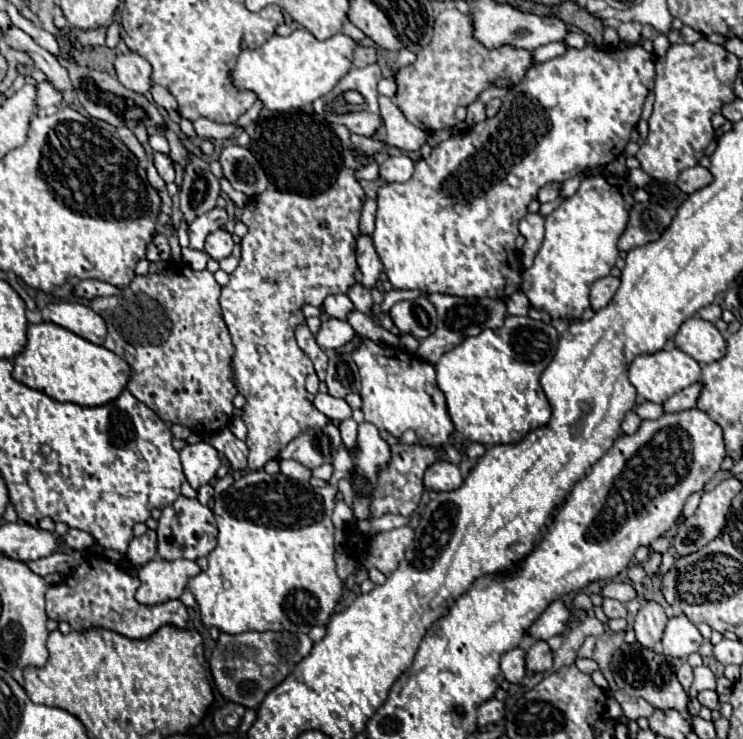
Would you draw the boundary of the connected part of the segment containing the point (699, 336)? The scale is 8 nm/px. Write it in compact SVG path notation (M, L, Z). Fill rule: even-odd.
M698 316L688 318L674 336L676 348L692 356L698 364L710 364L726 354L726 340L718 328Z

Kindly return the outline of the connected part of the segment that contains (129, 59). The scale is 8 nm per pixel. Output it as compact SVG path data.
M128 50L124 54L118 54L116 62L114 62L114 68L116 68L116 76L118 80L134 90L134 92L140 92L140 94L146 94L150 88L152 88L152 80L150 80L150 74L152 74L152 66L136 52Z

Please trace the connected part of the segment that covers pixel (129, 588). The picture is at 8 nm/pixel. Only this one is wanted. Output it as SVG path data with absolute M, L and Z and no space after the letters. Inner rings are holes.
M90 556L72 572L70 578L46 590L46 614L50 620L68 622L76 632L106 628L132 640L146 640L162 626L174 626L180 630L186 628L188 610L180 600L170 600L168 604L158 606L140 606L134 600L136 588L138 576L126 572L110 560Z

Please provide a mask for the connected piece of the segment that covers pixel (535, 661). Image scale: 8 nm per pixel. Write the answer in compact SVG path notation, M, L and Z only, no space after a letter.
M534 642L526 652L526 670L530 672L548 672L552 668L552 650L546 642Z

